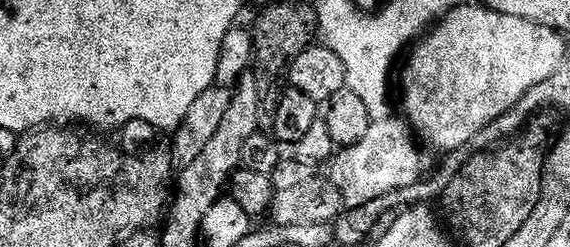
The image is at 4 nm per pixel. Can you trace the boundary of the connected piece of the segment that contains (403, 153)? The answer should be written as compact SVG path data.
M386 118L383 122L371 121L368 132L364 132L359 142L341 147L329 159L328 182L336 188L346 210L359 208L370 200L379 199L389 191L419 182L427 173L428 166L426 168L421 152L414 143L410 142L411 135L407 127L401 121L399 122L394 118Z

